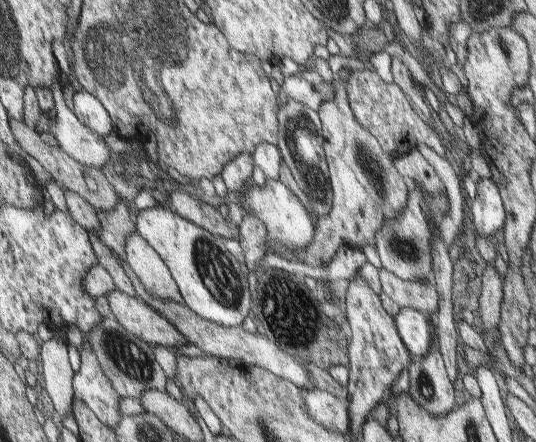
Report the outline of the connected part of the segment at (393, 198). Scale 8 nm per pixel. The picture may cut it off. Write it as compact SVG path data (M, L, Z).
M332 80L333 97L323 101L316 110L322 127L322 145L325 164L328 166L328 183L332 190L332 206L326 215L316 215L313 224L313 237L305 247L298 247L291 252L292 260L306 264L308 267L318 267L328 263L336 250L344 244L361 248L367 242L373 247L373 237L386 219L397 217L405 205L409 181L399 176L393 168L393 160L386 155L372 134L369 134L351 114L347 104L346 81Z

